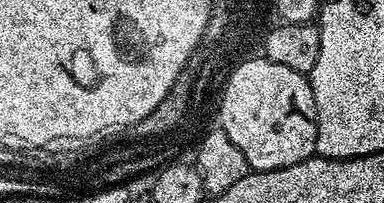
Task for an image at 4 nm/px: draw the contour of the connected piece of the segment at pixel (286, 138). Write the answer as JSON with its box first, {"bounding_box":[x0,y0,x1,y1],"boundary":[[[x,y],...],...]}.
{"bounding_box":[218,56,317,170],"boundary":[[[256,56],[247,58],[227,78],[227,87],[223,90],[223,99],[219,102],[218,125],[237,144],[241,156],[245,156],[248,167],[256,170],[276,170],[289,168],[289,164],[297,164],[301,160],[315,154],[317,144],[317,108],[313,100],[313,88],[308,75],[293,72],[293,68],[285,68],[285,64],[277,64],[273,60]]]}

